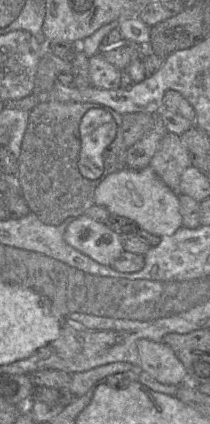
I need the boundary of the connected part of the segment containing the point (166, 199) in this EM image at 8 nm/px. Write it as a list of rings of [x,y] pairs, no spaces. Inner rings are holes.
[[[148,166],[141,170],[123,170],[107,176],[96,188],[95,204],[136,221],[143,229],[157,236],[174,234],[182,226],[179,195],[173,192]]]

